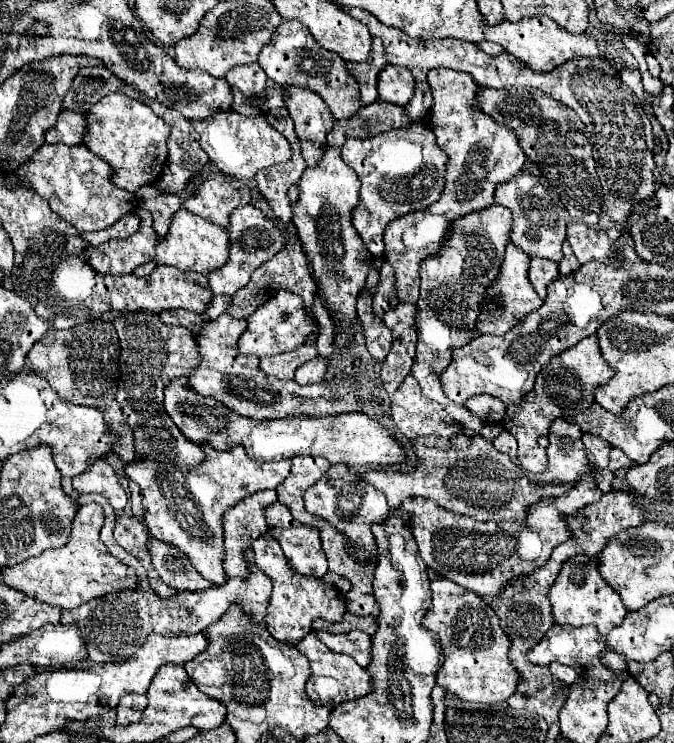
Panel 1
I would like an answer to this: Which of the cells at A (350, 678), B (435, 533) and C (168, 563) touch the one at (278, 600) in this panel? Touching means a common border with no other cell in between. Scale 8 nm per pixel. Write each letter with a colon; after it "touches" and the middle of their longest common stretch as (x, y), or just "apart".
A: touches (303, 637)
B: apart
C: apart

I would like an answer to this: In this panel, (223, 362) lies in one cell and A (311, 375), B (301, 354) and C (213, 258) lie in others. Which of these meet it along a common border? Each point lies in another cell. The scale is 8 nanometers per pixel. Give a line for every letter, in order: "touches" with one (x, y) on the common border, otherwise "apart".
A: touches (308, 384)
B: touches (271, 376)
C: apart

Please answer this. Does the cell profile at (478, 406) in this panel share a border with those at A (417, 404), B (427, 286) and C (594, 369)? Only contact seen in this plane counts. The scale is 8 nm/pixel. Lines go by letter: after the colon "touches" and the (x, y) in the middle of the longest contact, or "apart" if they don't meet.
A: apart
B: touches (473, 414)
C: touches (504, 415)

